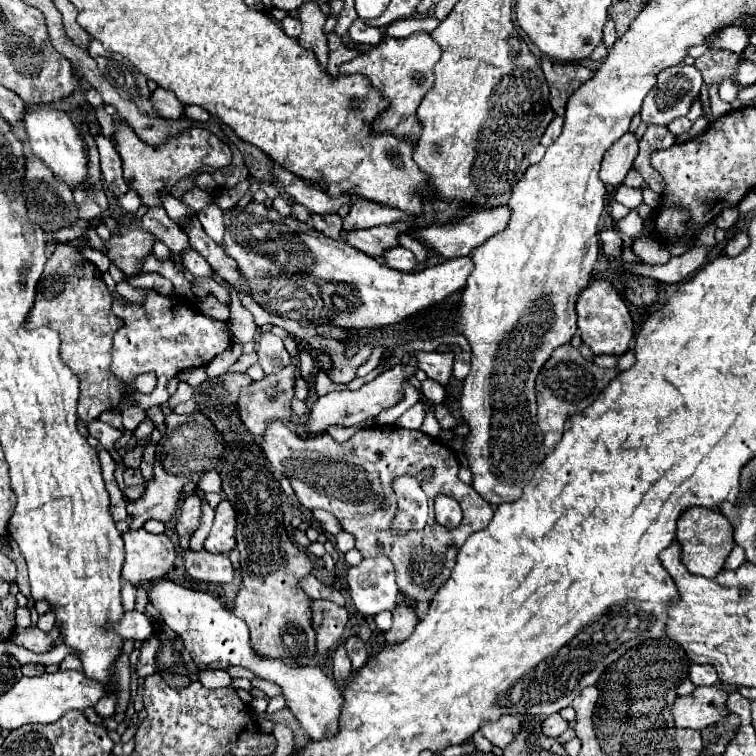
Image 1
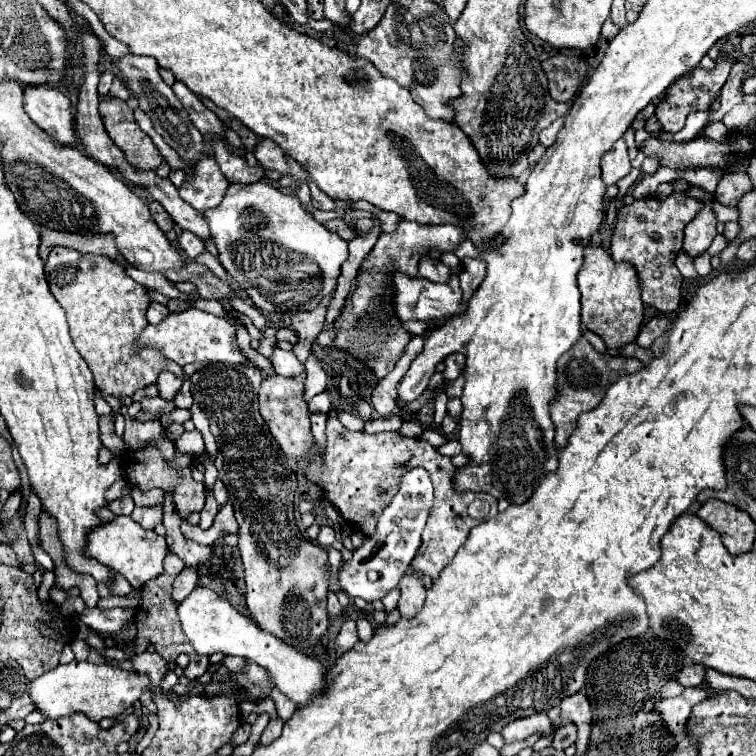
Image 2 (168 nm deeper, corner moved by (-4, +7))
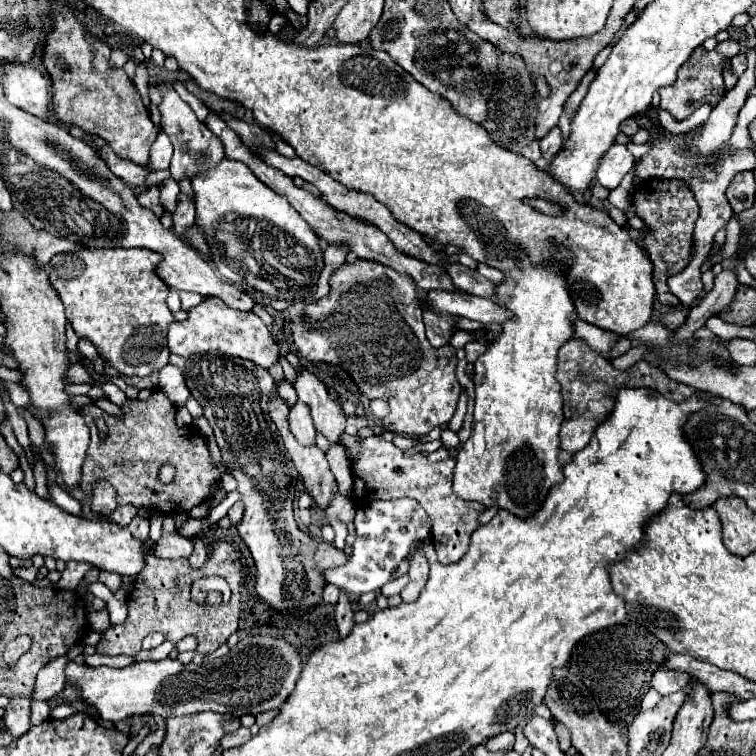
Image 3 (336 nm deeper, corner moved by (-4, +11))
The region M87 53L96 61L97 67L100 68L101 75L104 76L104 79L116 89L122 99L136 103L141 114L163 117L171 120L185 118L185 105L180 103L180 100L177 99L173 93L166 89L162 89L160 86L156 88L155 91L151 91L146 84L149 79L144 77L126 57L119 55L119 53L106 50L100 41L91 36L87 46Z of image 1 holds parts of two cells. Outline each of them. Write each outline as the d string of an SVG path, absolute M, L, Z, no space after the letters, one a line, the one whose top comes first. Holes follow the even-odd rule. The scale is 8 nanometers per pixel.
M91 36L87 53L96 61L101 75L116 89L122 99L136 103L141 114L162 117L155 106L151 105L151 90L146 84L149 79L126 57L106 50L100 41Z
M158 87L155 91L151 91L151 105L155 106L156 111L160 112L160 116L166 119L178 120L185 118L185 105L173 93L162 87Z

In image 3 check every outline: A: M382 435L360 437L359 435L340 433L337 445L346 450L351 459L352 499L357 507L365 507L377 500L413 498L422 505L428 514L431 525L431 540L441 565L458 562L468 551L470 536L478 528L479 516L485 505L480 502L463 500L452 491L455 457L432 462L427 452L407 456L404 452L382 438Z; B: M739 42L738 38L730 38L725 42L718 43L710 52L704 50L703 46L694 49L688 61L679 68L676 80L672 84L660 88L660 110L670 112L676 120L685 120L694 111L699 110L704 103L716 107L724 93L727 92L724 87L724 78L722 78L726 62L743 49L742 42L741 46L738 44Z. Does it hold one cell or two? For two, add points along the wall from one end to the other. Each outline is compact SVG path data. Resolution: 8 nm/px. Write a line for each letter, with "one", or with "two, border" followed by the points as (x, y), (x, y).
A: one
B: one

